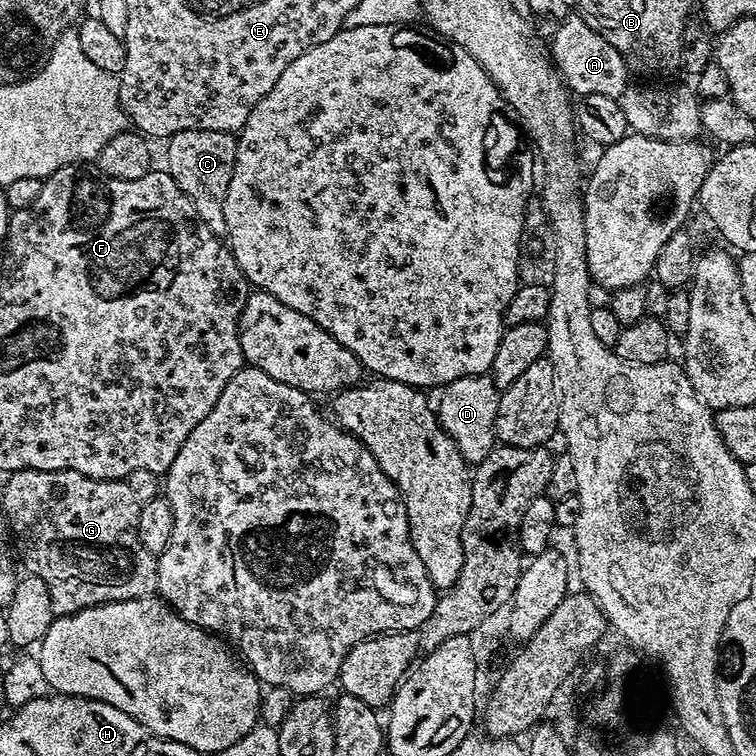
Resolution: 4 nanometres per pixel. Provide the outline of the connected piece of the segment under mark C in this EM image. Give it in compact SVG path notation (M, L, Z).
M182 130L167 137L168 164L166 170L174 182L190 198L198 218L217 238L227 237L226 190L230 190L230 178L234 178L237 137L231 132L218 130Z

